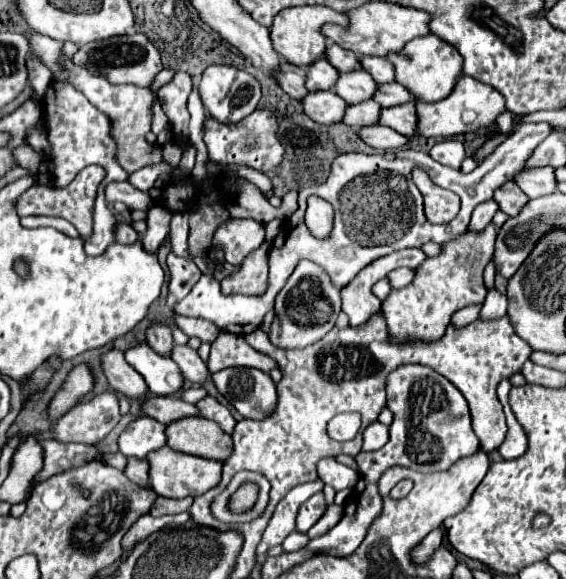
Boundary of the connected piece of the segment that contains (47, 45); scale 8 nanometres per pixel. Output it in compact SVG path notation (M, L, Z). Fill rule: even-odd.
M33 35L31 37L31 49L33 55L51 71L51 79L53 81L65 81L69 85L73 85L75 89L79 89L101 113L105 113L111 121L111 133L113 139L117 143L117 163L131 175L135 171L139 171L141 167L147 165L157 165L163 161L161 157L161 149L147 143L145 135L151 131L151 119L153 119L153 103L155 103L155 95L151 89L145 87L137 87L137 85L113 85L109 83L105 77L101 75L91 75L85 67L75 65L69 57L63 55L63 43L49 39L45 35Z

